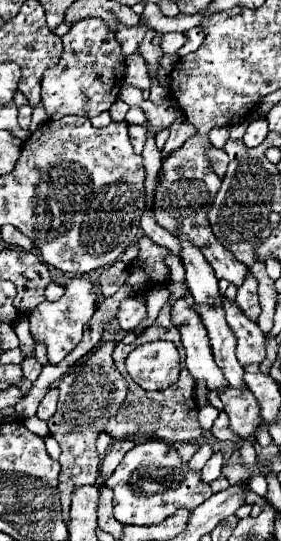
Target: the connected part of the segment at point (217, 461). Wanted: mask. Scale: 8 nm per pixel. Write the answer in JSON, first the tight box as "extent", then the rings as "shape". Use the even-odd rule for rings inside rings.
{"extent":[202,452,224,482],"shape":[[[216,452],[208,462],[206,462],[206,466],[202,468],[202,480],[204,482],[214,482],[220,474],[222,474],[222,466],[224,466],[224,456],[222,456],[222,452]]]}

